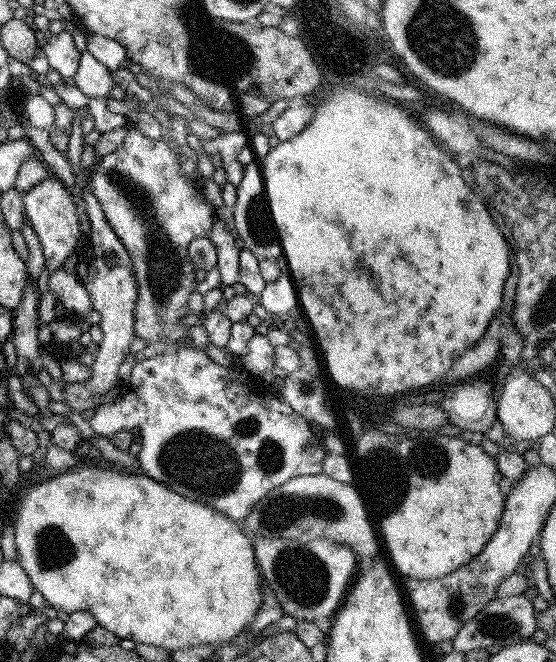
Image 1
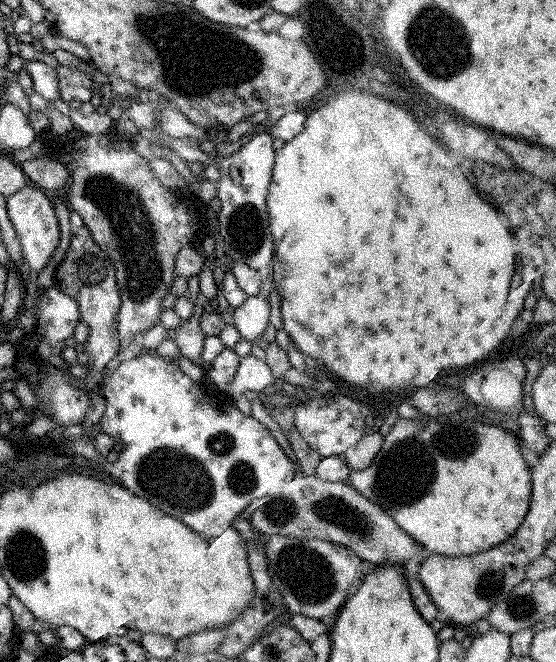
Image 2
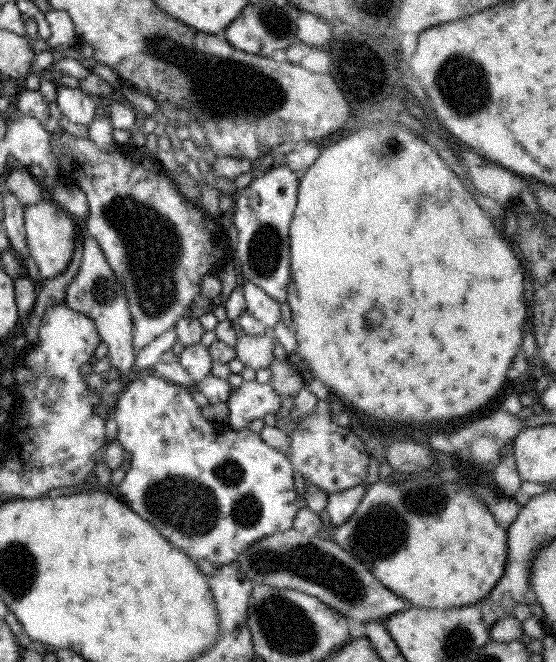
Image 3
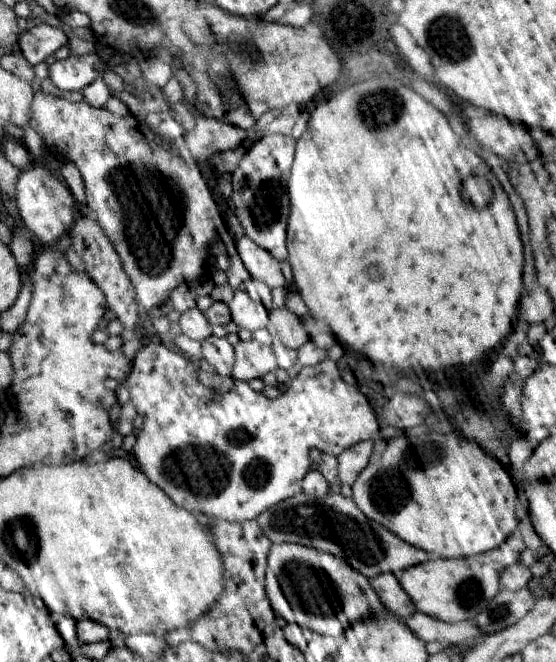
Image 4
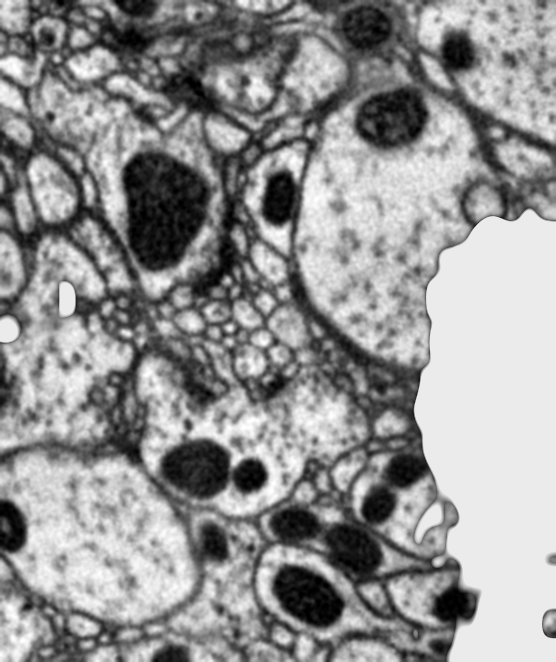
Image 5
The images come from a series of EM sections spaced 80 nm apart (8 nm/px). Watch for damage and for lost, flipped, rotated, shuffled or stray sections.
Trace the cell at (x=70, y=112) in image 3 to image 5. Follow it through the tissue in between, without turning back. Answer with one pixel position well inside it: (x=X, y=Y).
(x=89, y=67)

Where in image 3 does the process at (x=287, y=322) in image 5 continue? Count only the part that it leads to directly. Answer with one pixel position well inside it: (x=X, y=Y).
(x=286, y=382)

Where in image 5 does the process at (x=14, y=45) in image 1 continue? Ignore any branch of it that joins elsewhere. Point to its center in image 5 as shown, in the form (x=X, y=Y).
(x=10, y=10)

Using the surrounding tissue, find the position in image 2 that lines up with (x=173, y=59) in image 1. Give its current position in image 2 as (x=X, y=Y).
(x=145, y=74)

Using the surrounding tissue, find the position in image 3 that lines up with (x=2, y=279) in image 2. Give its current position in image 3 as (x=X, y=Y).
(x=15, y=296)

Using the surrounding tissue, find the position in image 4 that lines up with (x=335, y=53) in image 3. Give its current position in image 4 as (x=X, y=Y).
(x=321, y=10)

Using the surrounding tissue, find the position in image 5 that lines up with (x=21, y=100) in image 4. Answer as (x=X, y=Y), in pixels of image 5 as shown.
(x=32, y=91)

